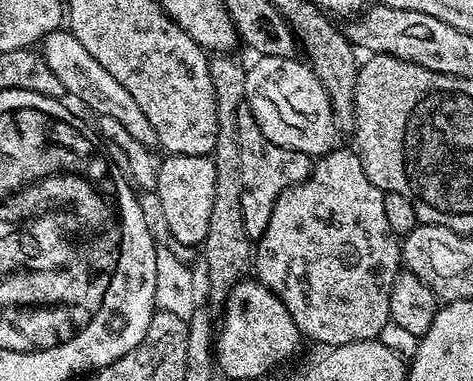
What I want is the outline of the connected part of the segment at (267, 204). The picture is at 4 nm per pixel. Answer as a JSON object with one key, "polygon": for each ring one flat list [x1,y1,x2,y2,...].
{"polygon":[[246,103,239,106,239,159,243,170,243,230,256,242,267,230,267,222,271,222,271,210,275,210,279,194,303,182,313,171,314,161,307,154,275,146,263,138,255,114]]}

